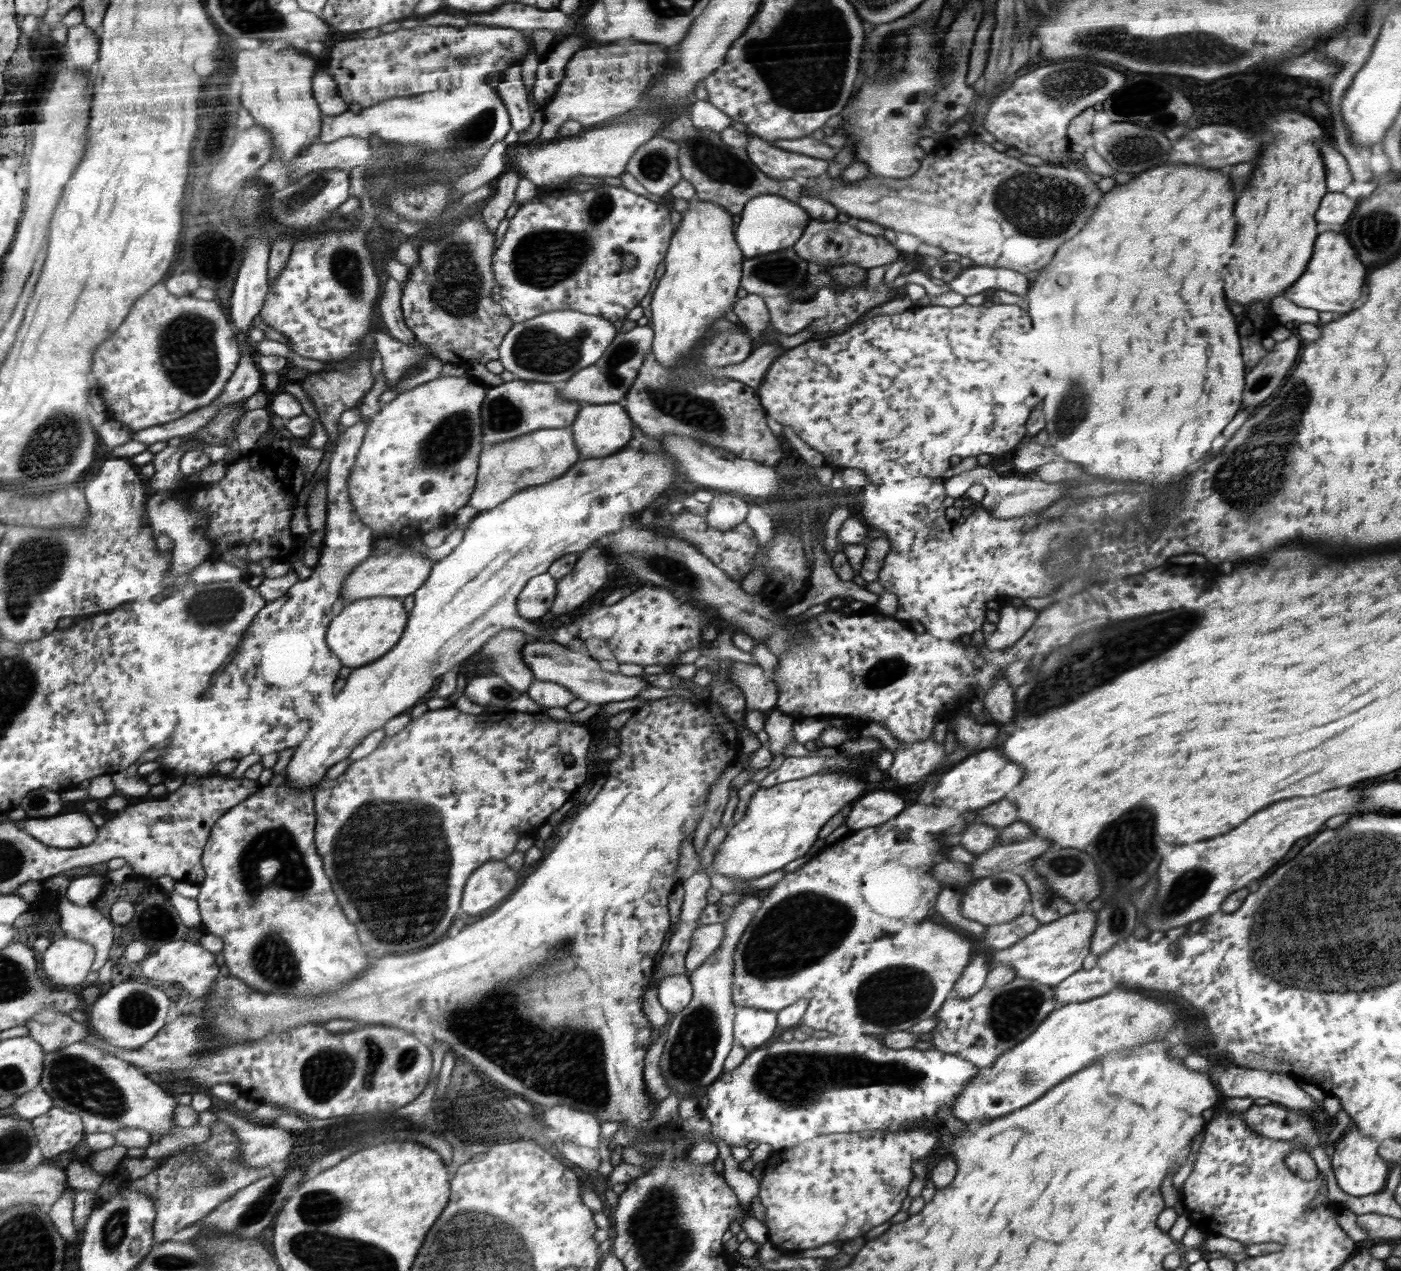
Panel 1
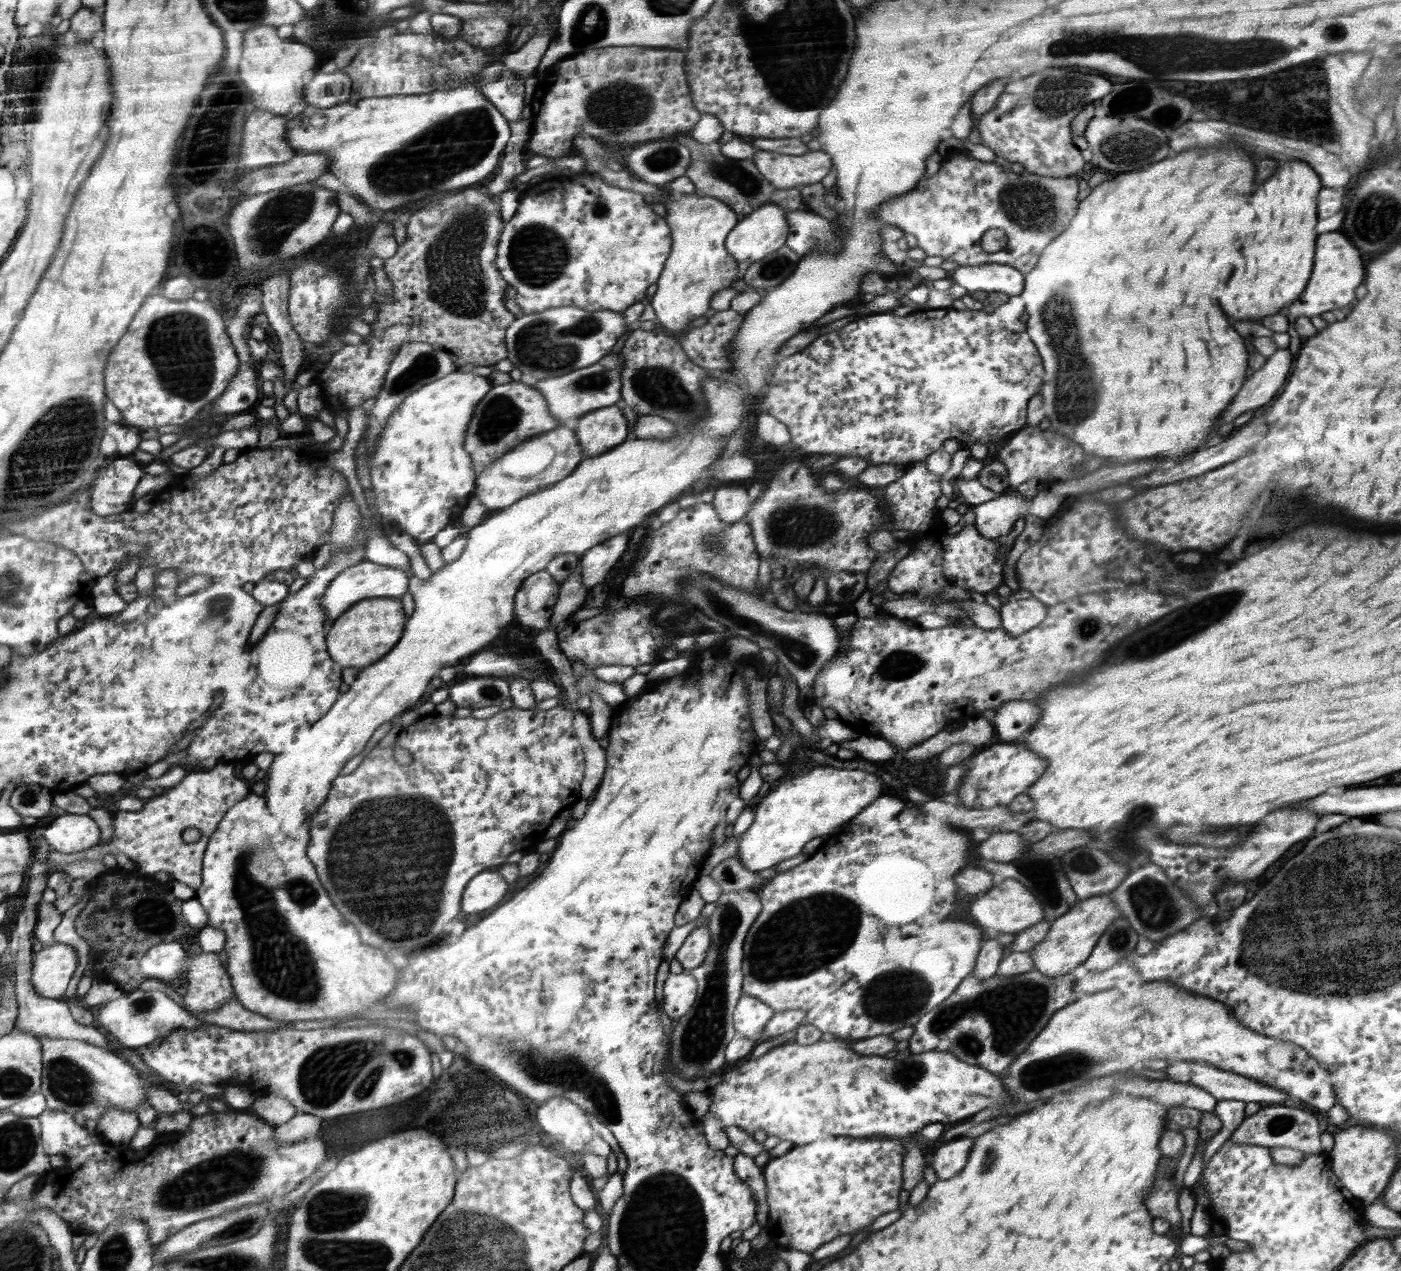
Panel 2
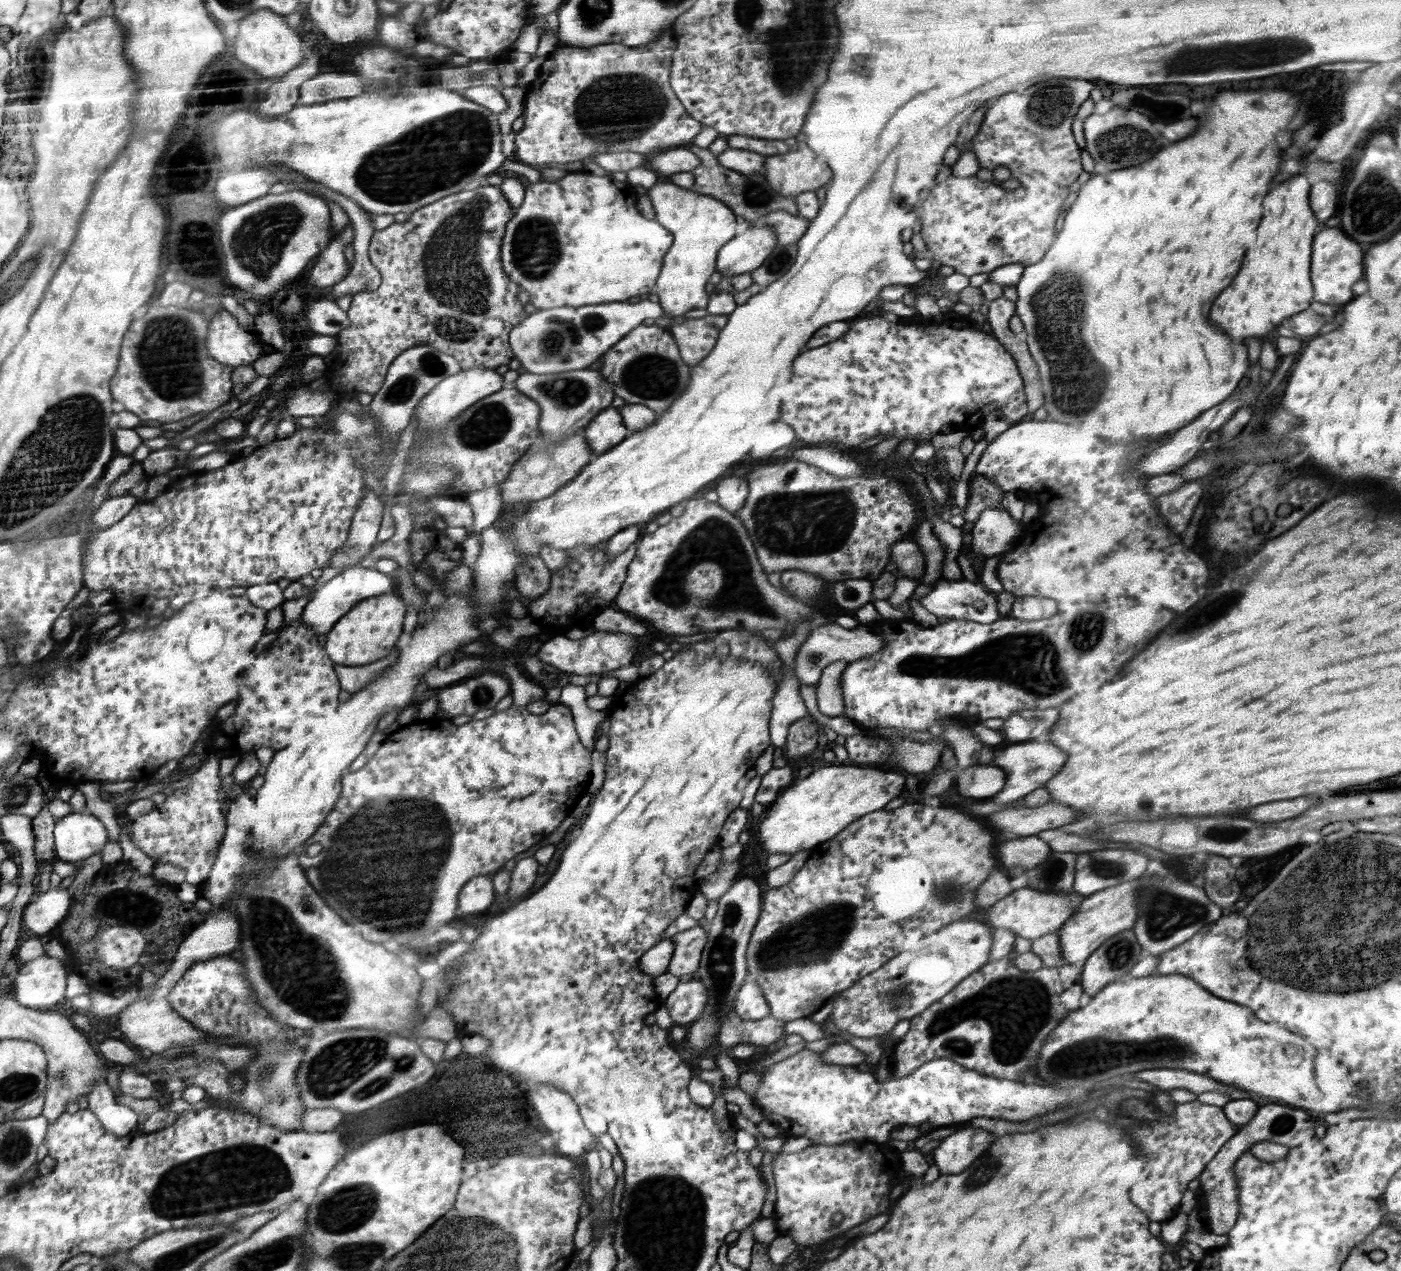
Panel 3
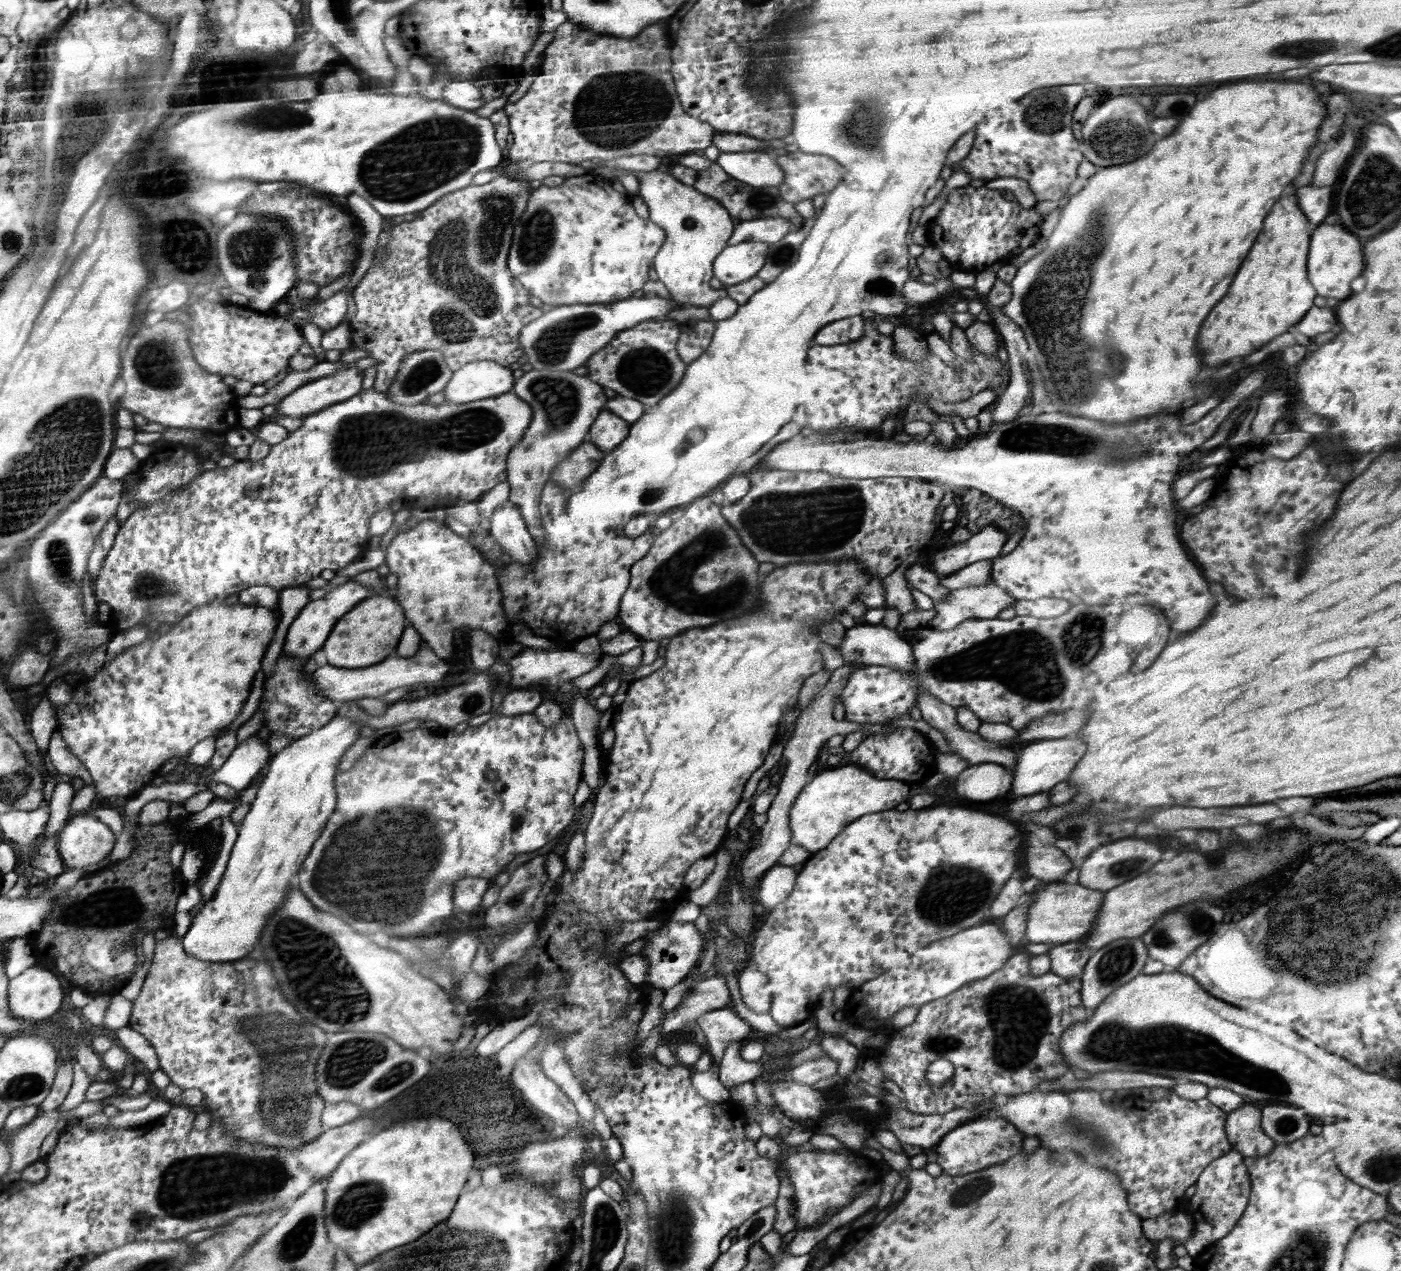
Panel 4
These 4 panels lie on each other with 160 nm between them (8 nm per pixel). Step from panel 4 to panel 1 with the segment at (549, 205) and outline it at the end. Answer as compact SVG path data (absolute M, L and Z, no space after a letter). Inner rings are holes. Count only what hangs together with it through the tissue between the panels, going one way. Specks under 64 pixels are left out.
M624 187L595 188L567 196L538 188L538 194L530 202L521 204L509 220L506 234L492 256L494 280L500 284L502 294L499 304L513 324L556 310L580 310L584 314L599 315L608 322L616 316L622 318L642 304L640 300L648 294L654 272L667 256L672 234L675 232L666 206L650 202ZM627 254L635 256L634 268L625 269L621 265Z

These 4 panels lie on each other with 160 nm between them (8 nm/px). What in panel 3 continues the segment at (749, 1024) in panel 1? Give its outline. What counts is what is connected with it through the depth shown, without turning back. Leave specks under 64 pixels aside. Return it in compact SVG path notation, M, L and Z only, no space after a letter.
M745 982L738 997L735 1013L742 1020L760 1020L771 1014L770 1003L756 982Z

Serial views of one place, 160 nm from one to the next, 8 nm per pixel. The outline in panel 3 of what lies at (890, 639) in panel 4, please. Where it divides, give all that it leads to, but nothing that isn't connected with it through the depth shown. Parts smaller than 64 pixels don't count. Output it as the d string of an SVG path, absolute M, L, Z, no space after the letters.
M825 622L825 624L821 624L811 630L807 639L799 646L799 651L795 658L795 676L800 684L816 687L823 670L829 664L838 660L847 660L848 663L859 661L865 656L877 654L885 644L885 638L874 633L874 630L867 624L858 624L853 629L846 629L836 622L830 622L830 626L828 626L828 622Z

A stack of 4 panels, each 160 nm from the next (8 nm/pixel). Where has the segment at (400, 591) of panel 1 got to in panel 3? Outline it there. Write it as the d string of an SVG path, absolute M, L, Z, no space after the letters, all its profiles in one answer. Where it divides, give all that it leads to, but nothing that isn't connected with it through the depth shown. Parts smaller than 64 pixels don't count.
M348 567L344 568L332 580L325 582L304 607L301 618L307 622L308 626L320 630L320 634L327 634L328 630L342 618L350 608L355 608L358 602L362 602L370 597L378 597L382 593L392 593L394 586L398 586L398 581L394 574L386 574L376 570L375 567Z

